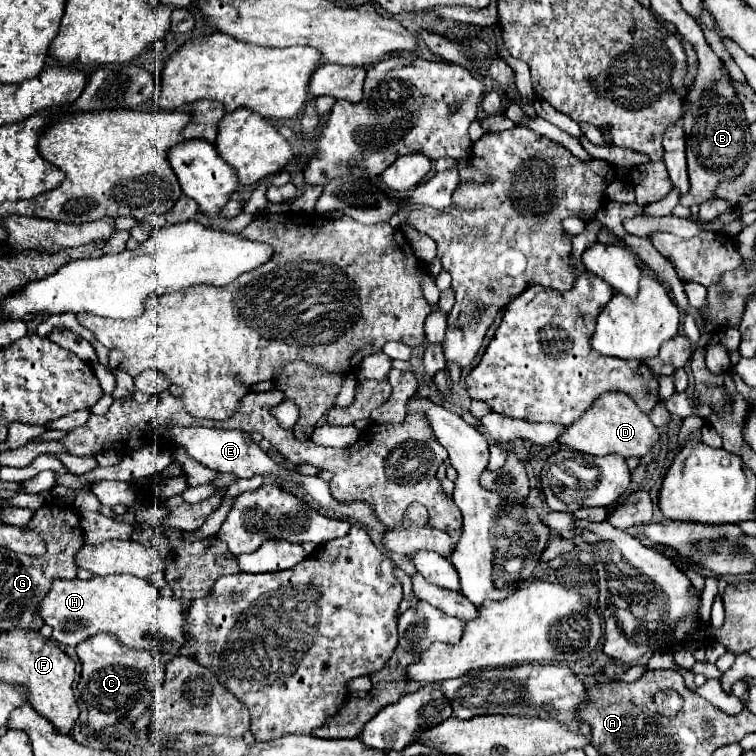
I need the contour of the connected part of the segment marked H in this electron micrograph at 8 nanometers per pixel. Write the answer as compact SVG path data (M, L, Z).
M114 574L114 576L92 576L90 580L54 580L46 598L40 602L40 614L44 624L52 626L52 640L64 646L76 646L98 632L106 632L116 636L122 644L130 648L144 648L150 652L158 652L166 660L176 654L184 654L184 618L186 612L182 610L180 600L176 598L162 598L158 590L144 578L136 578L130 574Z

